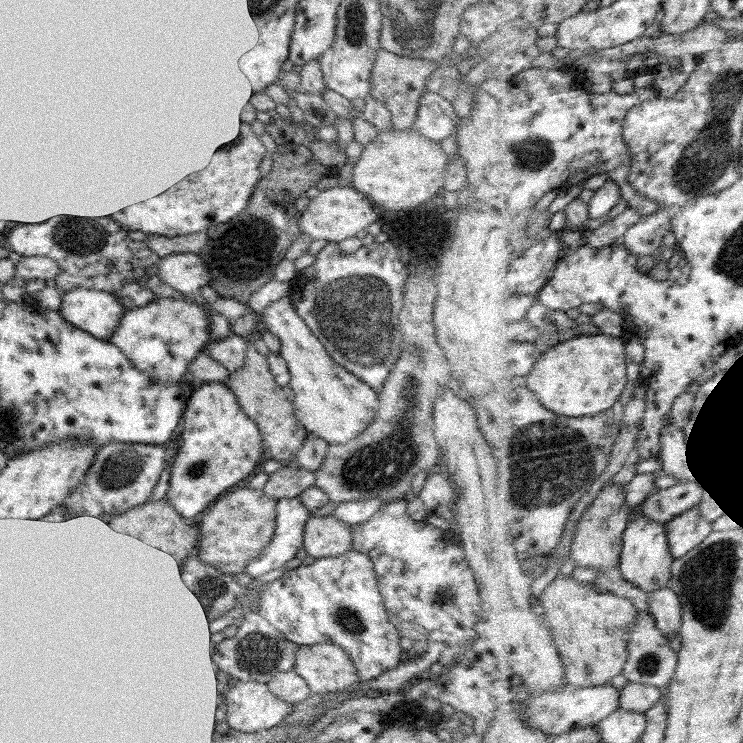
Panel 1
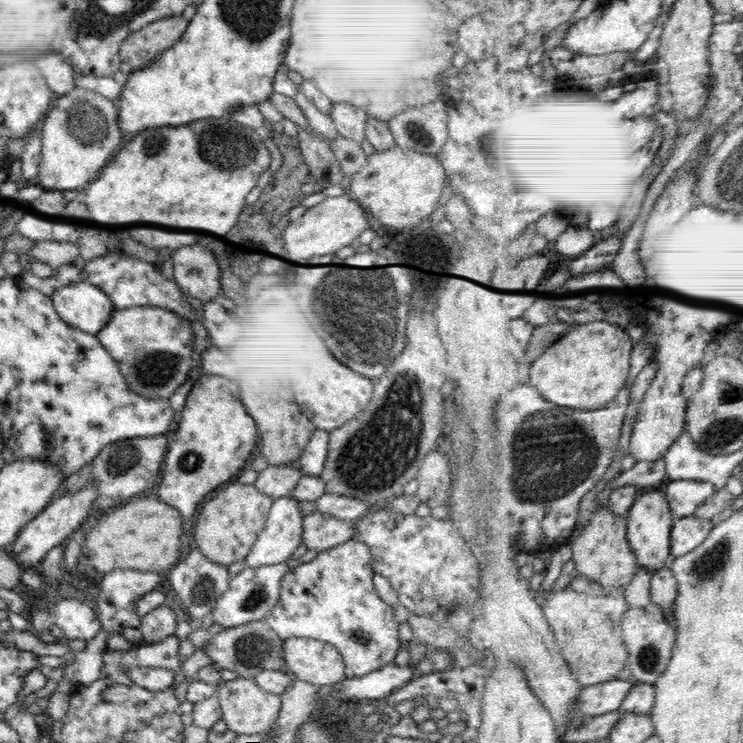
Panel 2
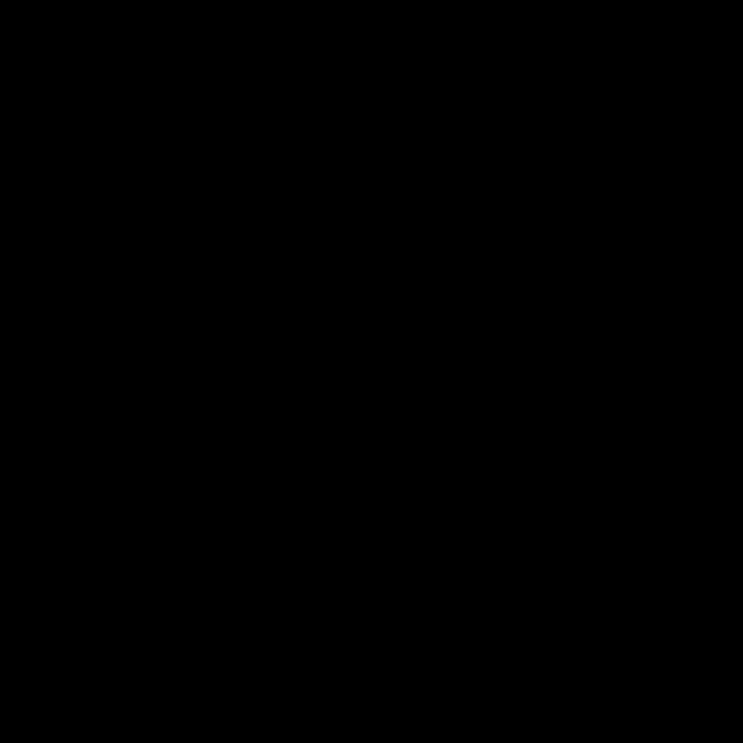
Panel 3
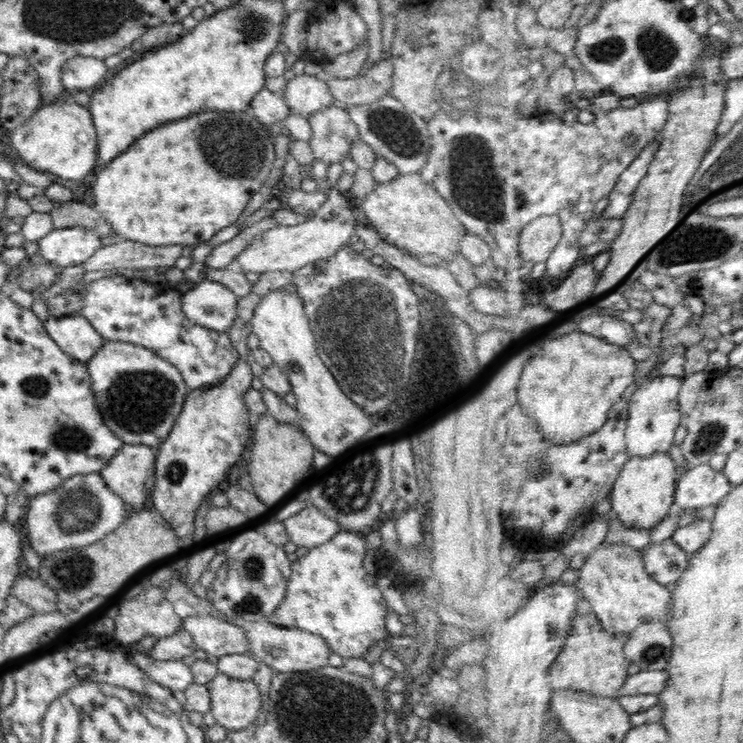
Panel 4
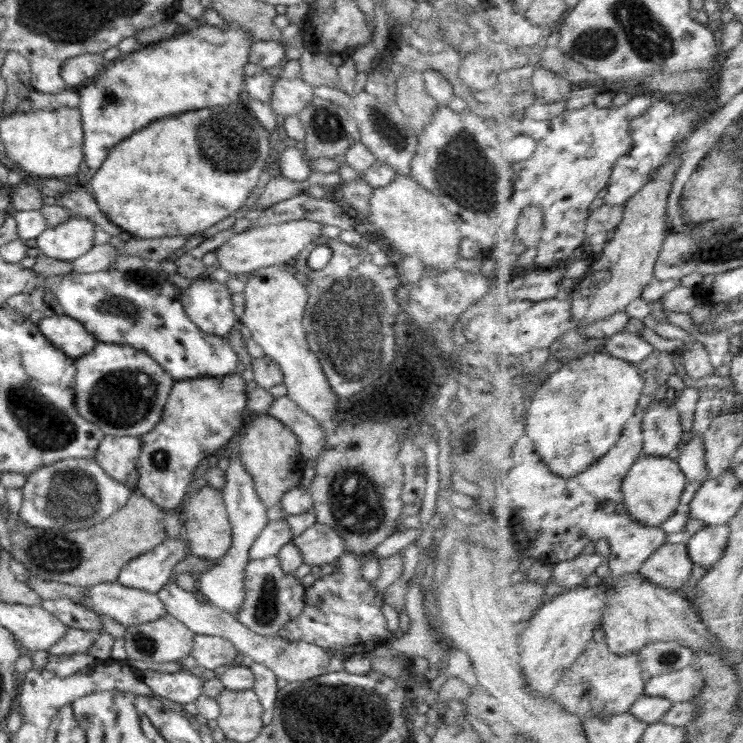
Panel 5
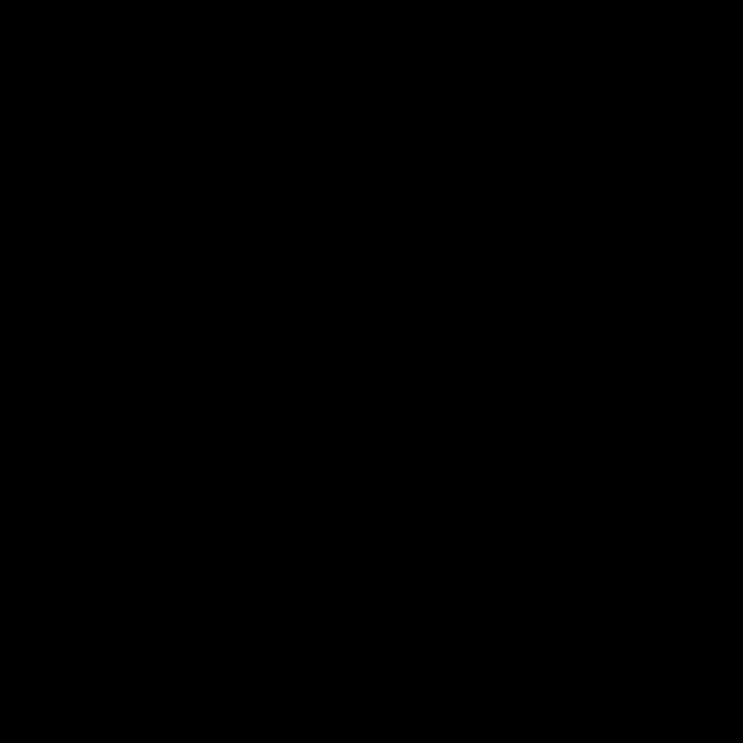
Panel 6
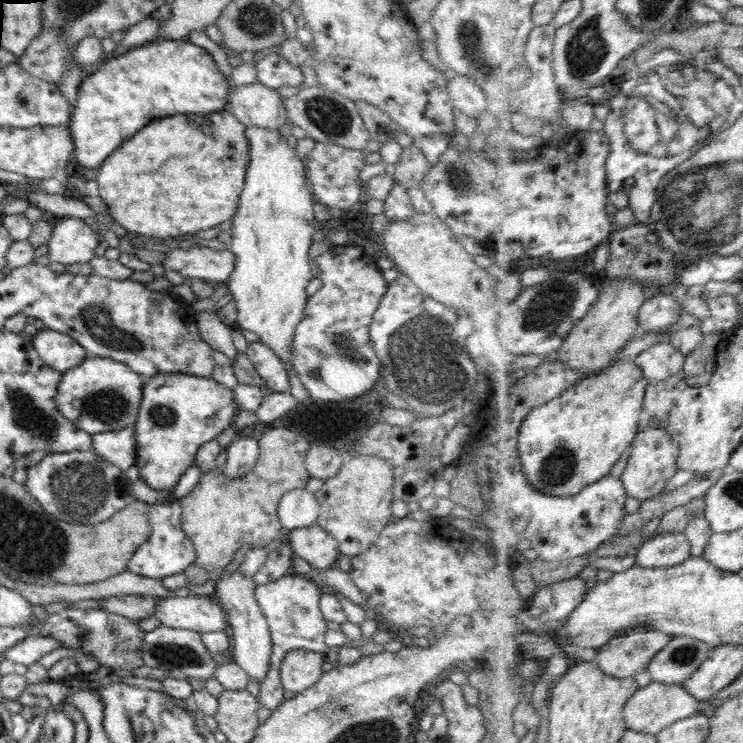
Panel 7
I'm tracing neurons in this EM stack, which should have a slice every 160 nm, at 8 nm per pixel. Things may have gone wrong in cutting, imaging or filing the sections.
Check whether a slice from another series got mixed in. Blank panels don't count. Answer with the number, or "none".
none

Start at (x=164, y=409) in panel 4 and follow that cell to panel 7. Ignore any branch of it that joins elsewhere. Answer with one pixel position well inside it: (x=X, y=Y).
(x=101, y=395)

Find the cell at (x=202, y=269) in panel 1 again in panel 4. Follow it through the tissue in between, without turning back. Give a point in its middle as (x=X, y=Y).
(x=208, y=304)

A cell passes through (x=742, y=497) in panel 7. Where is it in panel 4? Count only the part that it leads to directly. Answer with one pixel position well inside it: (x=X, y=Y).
(x=705, y=487)

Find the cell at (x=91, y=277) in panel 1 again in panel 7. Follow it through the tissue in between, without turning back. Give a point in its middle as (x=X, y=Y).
(x=73, y=241)

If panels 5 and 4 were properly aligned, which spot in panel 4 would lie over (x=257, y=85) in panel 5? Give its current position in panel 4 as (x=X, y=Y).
(x=262, y=92)

